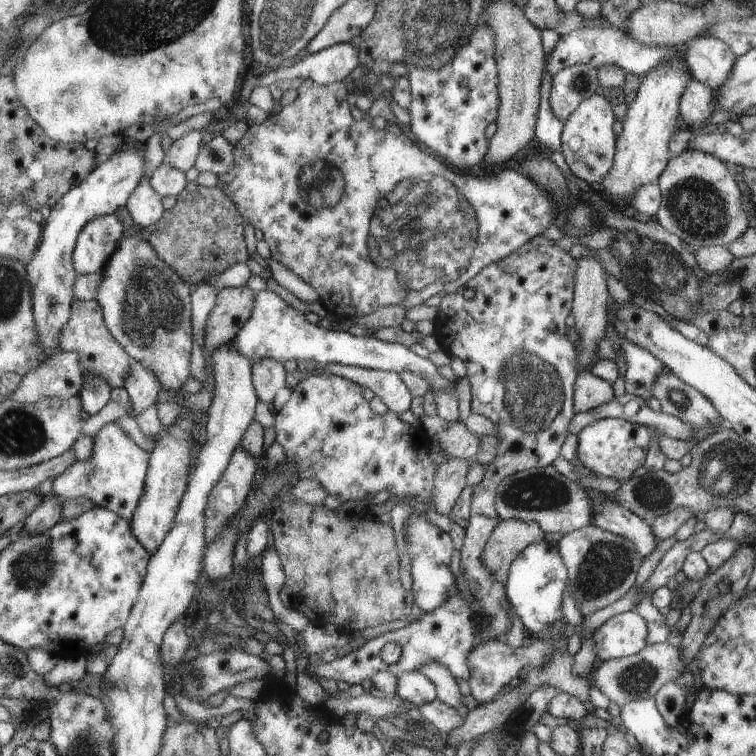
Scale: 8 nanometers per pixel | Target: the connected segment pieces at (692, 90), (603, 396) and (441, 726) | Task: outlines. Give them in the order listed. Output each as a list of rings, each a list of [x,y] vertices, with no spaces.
[[[692,78],[690,84],[686,86],[679,103],[682,125],[693,129],[706,127],[707,131],[712,129],[707,125],[706,118],[718,108],[714,90],[708,84]]]
[[[588,369],[579,373],[574,394],[576,413],[595,409],[597,406],[610,402],[613,398],[614,389],[608,381],[592,375]]]
[[[436,697],[432,702],[418,706],[426,724],[440,731],[442,734],[449,733],[458,728],[464,721],[465,716]]]

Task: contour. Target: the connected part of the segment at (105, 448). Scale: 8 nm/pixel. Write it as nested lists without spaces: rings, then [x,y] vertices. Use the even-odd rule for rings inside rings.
[[[105,424],[93,436],[94,446],[87,460],[76,461],[54,480],[54,494],[64,500],[89,498],[96,506],[115,512],[122,518],[134,517],[144,492],[151,453],[141,447],[120,425]]]

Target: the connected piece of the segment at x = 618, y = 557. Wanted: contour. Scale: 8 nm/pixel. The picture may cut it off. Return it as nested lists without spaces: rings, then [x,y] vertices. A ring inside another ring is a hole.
[[[593,523],[564,535],[557,542],[557,547],[567,568],[567,578],[570,580],[570,592],[576,602],[575,606],[582,616],[608,606],[624,596],[633,586],[643,561],[643,556],[628,537],[617,536]]]

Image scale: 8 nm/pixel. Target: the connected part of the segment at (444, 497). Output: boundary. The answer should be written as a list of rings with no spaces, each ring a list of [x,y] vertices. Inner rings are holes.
[[[451,458],[442,462],[437,472],[437,482],[433,490],[434,510],[440,514],[450,514],[458,497],[466,486],[466,473],[472,459]]]

